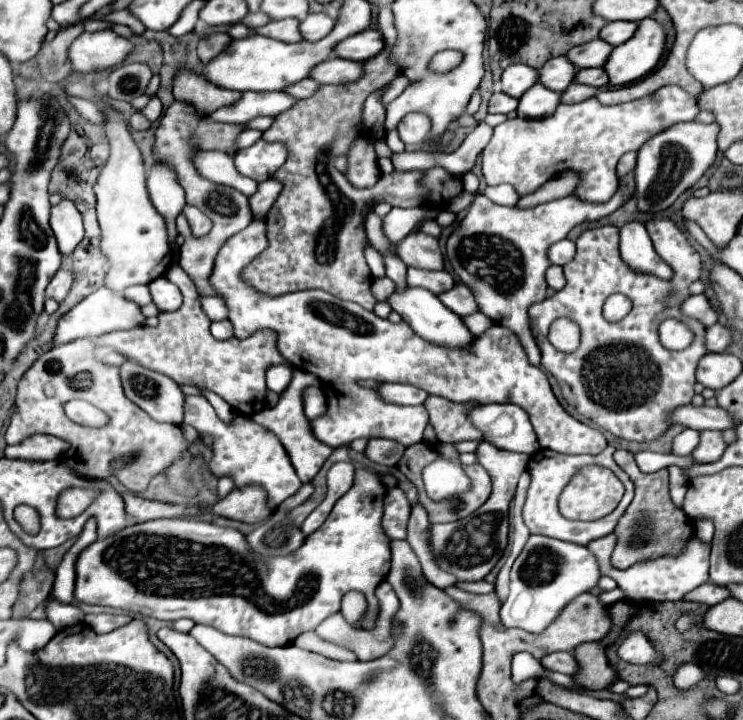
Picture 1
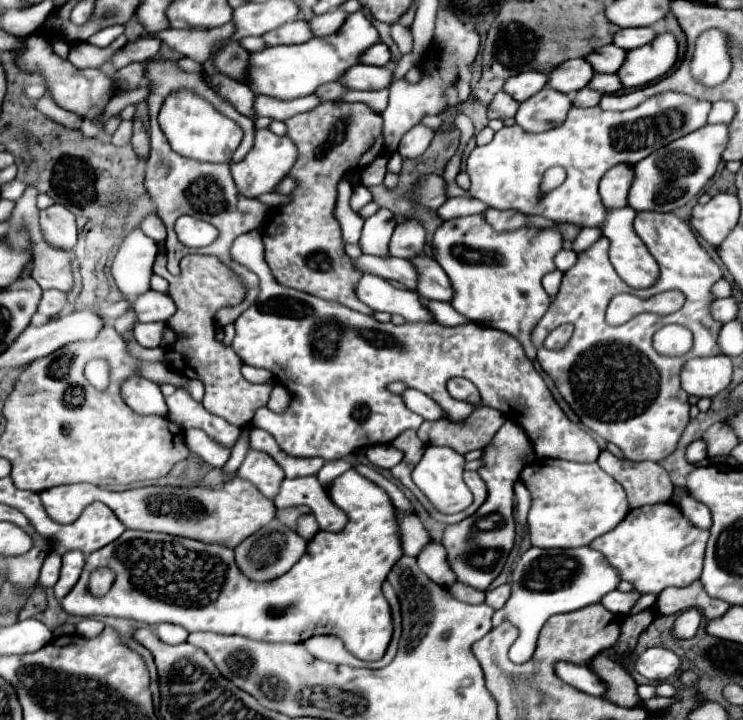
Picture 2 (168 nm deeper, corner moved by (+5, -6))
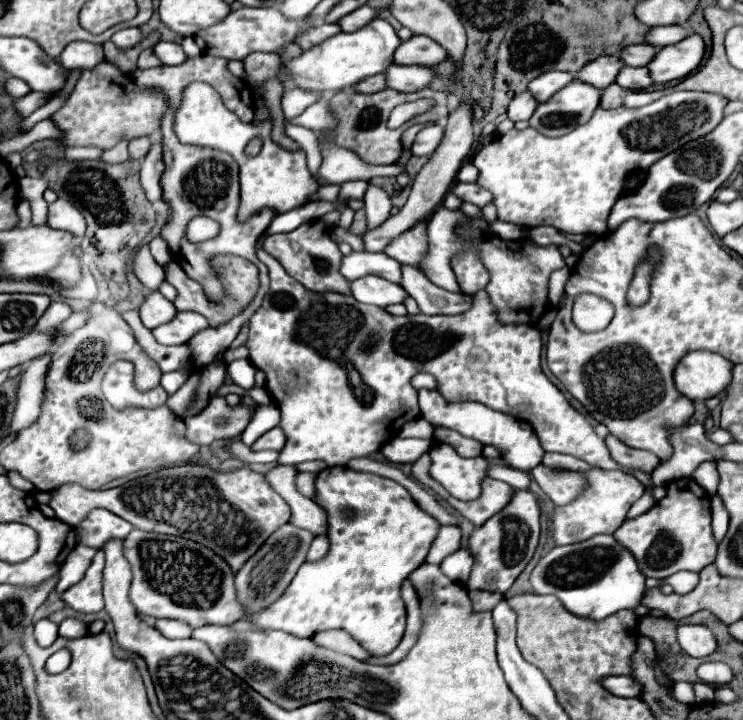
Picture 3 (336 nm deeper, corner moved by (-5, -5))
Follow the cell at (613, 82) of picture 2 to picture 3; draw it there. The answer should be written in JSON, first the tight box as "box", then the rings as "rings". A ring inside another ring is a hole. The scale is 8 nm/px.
{"box":[616,66,654,90],"rings":[[[624,66],[624,70],[616,78],[616,84],[620,84],[626,90],[642,90],[642,88],[650,88],[654,84],[654,80],[650,78],[648,68]]]}

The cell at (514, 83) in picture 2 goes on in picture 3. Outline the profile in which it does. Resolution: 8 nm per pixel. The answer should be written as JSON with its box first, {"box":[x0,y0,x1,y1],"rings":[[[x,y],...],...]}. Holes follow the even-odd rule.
{"box":[528,72,574,102],"rings":[[[544,72],[540,78],[534,78],[528,84],[528,90],[534,94],[534,98],[538,102],[546,102],[548,98],[552,98],[558,90],[562,90],[564,86],[568,86],[574,80],[574,74],[568,72]]]}

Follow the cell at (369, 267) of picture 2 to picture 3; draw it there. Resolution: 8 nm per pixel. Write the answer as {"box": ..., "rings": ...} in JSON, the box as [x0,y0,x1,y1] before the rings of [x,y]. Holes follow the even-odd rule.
{"box":[340,252,402,282],"rings":[[[352,252],[348,256],[342,258],[340,262],[340,274],[352,282],[356,278],[374,274],[374,276],[382,276],[390,282],[400,282],[402,274],[400,274],[400,262],[396,262],[394,258],[388,258],[382,252],[376,254],[368,254],[368,252]]]}

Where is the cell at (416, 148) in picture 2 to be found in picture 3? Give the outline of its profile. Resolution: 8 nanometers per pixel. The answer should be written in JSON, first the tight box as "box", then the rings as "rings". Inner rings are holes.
{"box":[410,124,444,156],"rings":[[[428,124],[424,130],[418,132],[418,136],[416,136],[416,140],[414,140],[412,148],[410,148],[412,154],[414,156],[430,156],[438,148],[438,144],[442,140],[442,132],[444,132],[442,126]]]}

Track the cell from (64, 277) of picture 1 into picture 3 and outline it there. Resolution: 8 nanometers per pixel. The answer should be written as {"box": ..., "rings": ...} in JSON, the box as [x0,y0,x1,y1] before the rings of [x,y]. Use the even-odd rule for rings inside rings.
{"box":[36,302,72,332],"rings":[[[52,302],[48,306],[48,310],[44,312],[44,316],[38,320],[36,330],[38,332],[50,332],[50,328],[60,326],[70,314],[72,314],[72,310],[70,310],[68,304],[64,304],[64,302]]]}

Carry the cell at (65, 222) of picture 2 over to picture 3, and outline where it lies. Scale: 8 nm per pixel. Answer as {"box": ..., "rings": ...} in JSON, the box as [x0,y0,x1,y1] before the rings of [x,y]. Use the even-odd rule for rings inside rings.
{"box":[48,198,86,236],"rings":[[[58,198],[56,202],[50,204],[48,226],[56,230],[68,230],[74,236],[84,236],[84,230],[86,230],[82,212],[64,198]]]}

